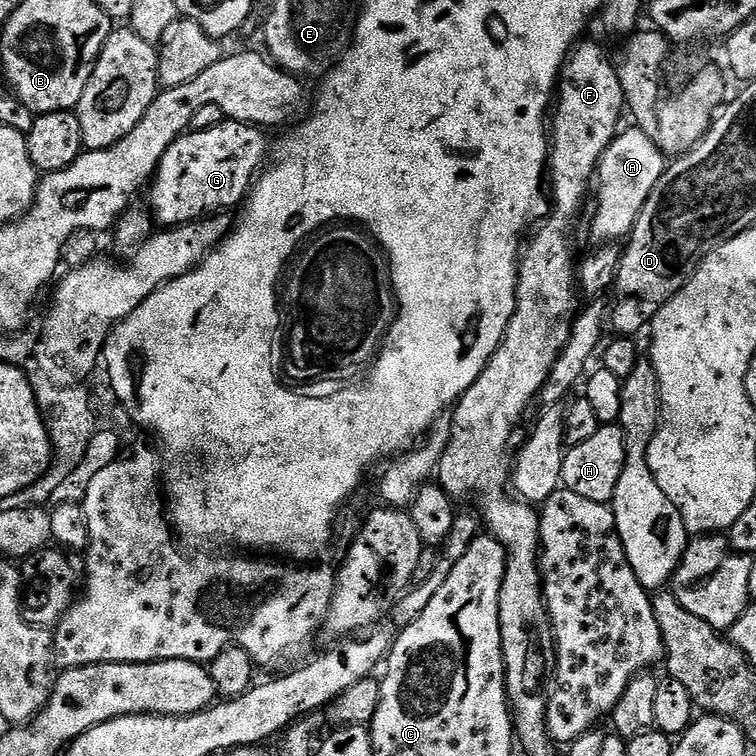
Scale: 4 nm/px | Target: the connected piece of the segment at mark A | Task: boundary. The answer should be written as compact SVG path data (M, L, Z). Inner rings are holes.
M635 126L627 128L616 135L614 142L610 142L606 154L602 154L596 167L594 177L596 209L592 212L592 236L598 240L596 242L620 242L631 233L633 226L638 222L638 214L642 214L642 206L646 206L646 198L650 198L654 186L658 186L658 178L662 178L666 167L666 157L654 141L641 128Z

